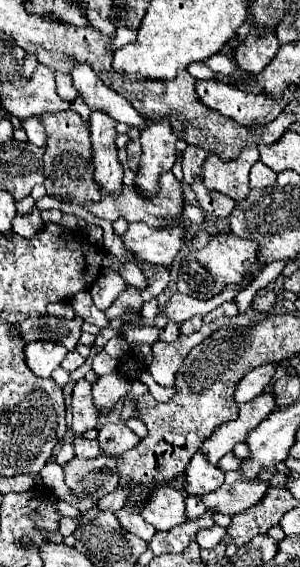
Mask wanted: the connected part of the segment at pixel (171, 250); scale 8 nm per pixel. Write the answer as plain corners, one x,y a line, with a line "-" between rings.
130,223
128,231
122,235
122,243
132,255
150,265
172,265
172,259
184,243
184,231
178,227
172,229
150,229
144,223

